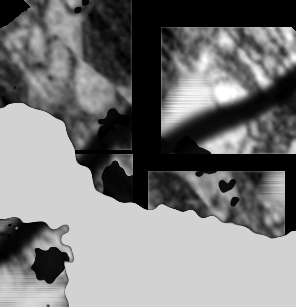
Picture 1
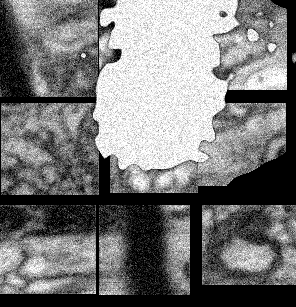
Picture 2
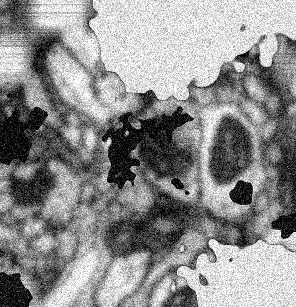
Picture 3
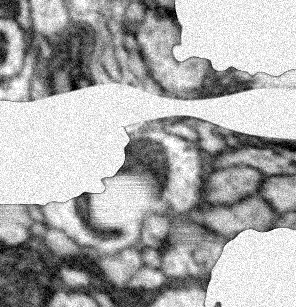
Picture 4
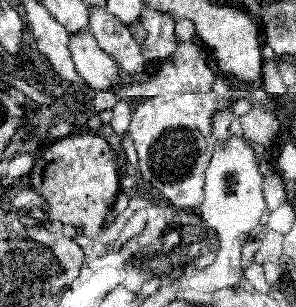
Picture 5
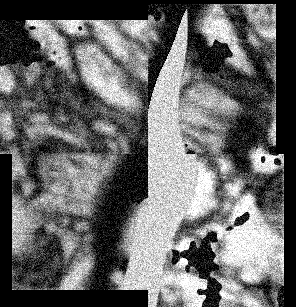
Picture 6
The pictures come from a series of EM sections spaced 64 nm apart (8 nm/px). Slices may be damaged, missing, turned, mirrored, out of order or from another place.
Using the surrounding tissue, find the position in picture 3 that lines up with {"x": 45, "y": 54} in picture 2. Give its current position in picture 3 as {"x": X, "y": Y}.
{"x": 190, "y": 224}

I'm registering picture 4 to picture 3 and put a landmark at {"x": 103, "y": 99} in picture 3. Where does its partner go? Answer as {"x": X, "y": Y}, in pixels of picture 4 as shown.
{"x": 226, "y": 173}

